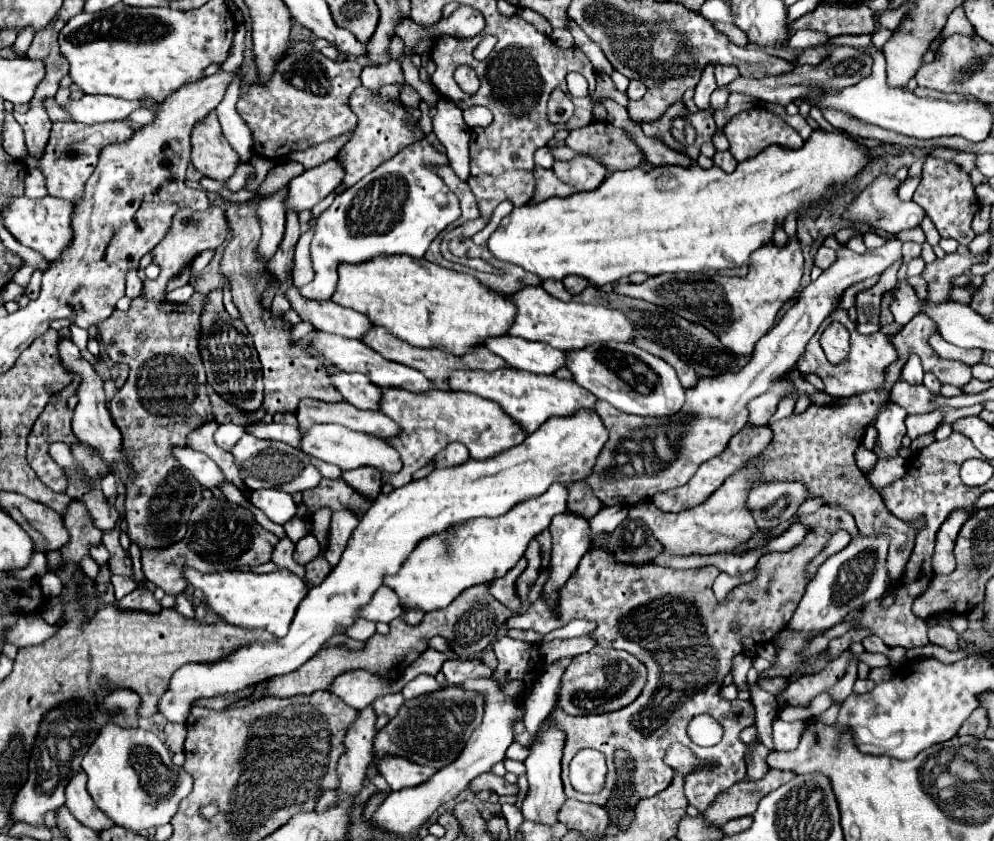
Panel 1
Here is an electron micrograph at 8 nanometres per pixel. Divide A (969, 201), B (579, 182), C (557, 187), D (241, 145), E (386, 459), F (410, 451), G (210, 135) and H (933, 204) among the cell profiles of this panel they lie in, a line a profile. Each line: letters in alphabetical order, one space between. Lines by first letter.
A H
B
C
D
E
F
G

